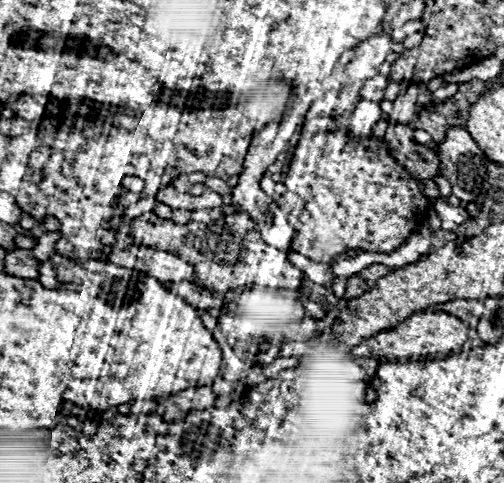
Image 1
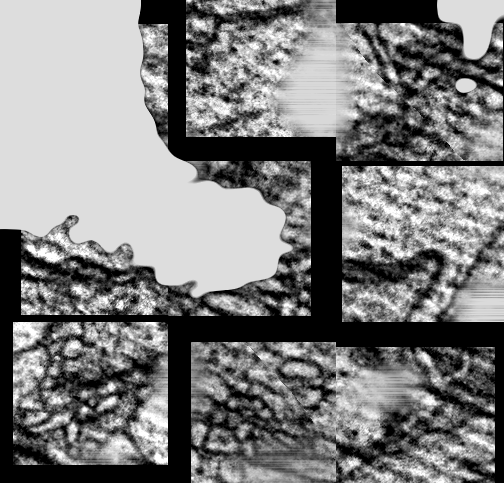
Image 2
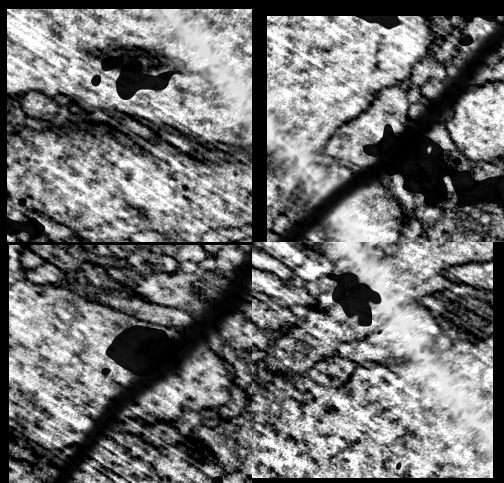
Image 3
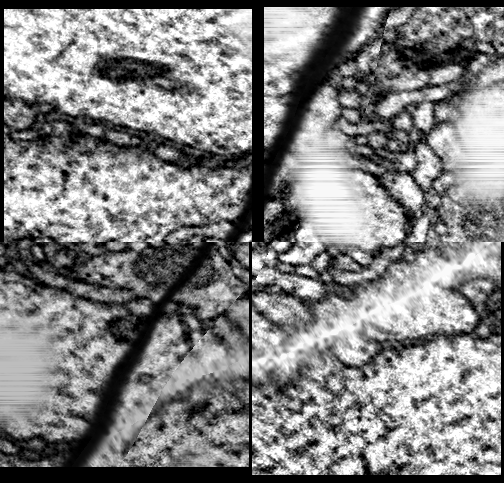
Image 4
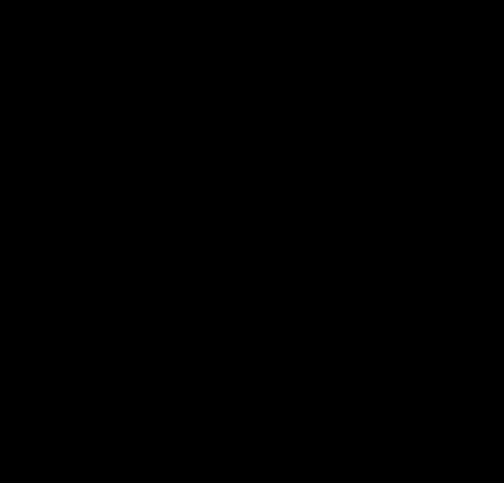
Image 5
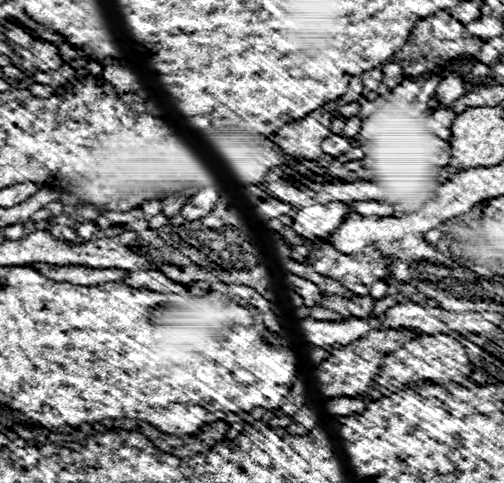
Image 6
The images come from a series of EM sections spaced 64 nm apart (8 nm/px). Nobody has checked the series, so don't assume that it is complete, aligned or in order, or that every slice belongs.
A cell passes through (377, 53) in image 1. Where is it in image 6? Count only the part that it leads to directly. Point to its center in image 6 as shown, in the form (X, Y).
(303, 138)

